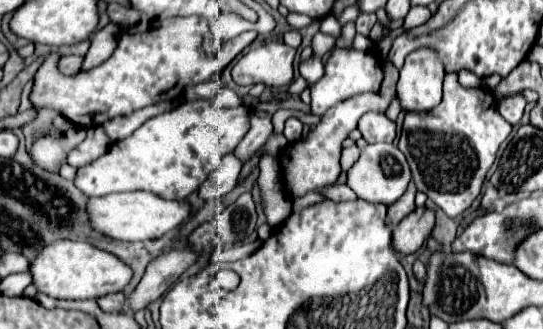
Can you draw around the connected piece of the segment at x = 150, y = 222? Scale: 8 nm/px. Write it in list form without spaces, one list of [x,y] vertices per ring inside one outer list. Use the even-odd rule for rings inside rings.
[[[144,190],[90,198],[90,222],[94,230],[122,242],[160,238],[172,230],[178,230],[188,220],[190,212],[192,206],[184,200],[166,200],[156,196],[154,192],[144,192]]]

